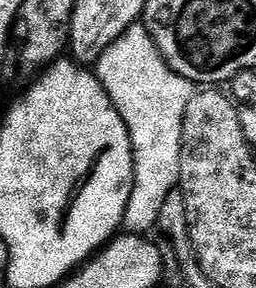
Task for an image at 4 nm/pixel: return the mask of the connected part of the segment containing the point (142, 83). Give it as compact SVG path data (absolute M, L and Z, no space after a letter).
M142 22L125 29L125 33L101 53L93 70L125 121L134 153L134 187L123 227L128 234L144 236L158 226L166 197L178 188L185 109L191 100L193 85L167 64Z

